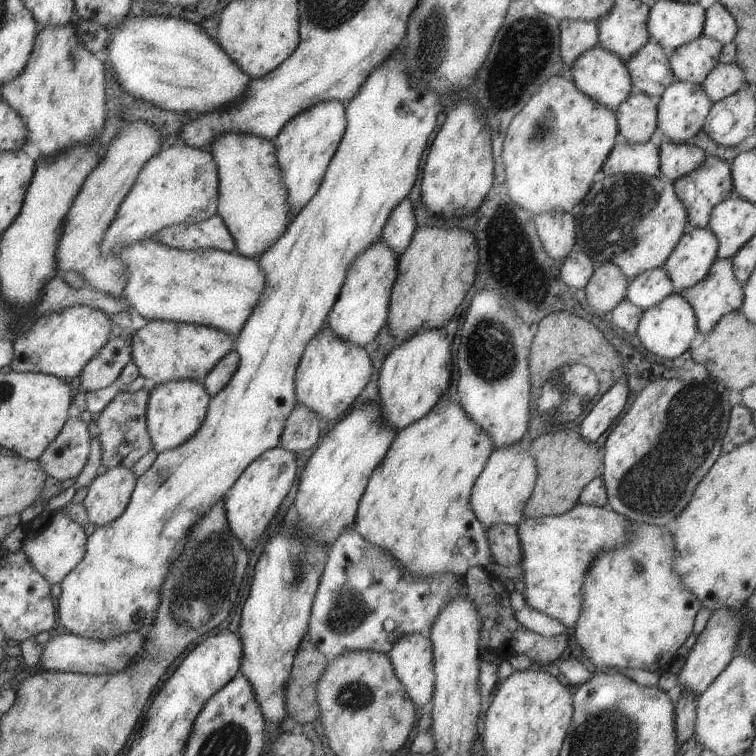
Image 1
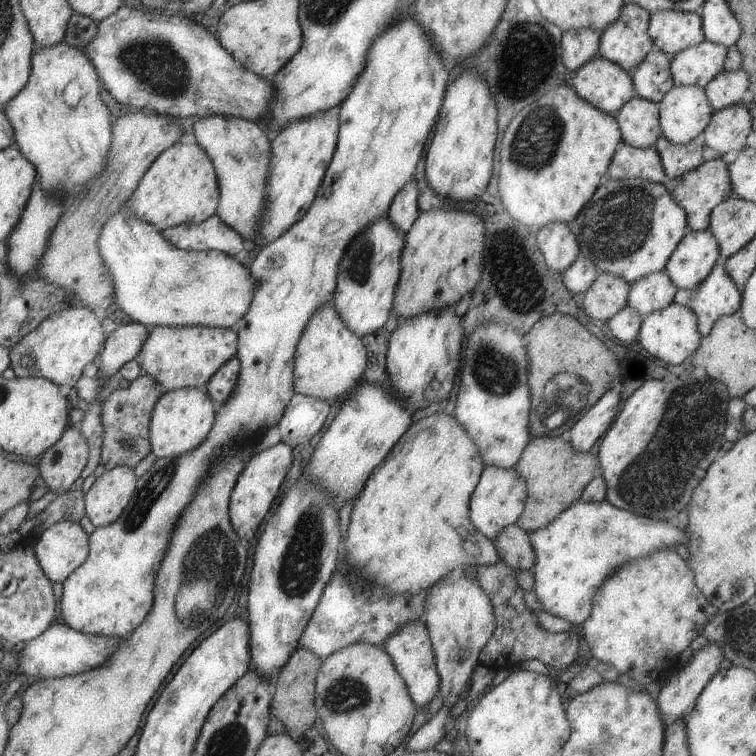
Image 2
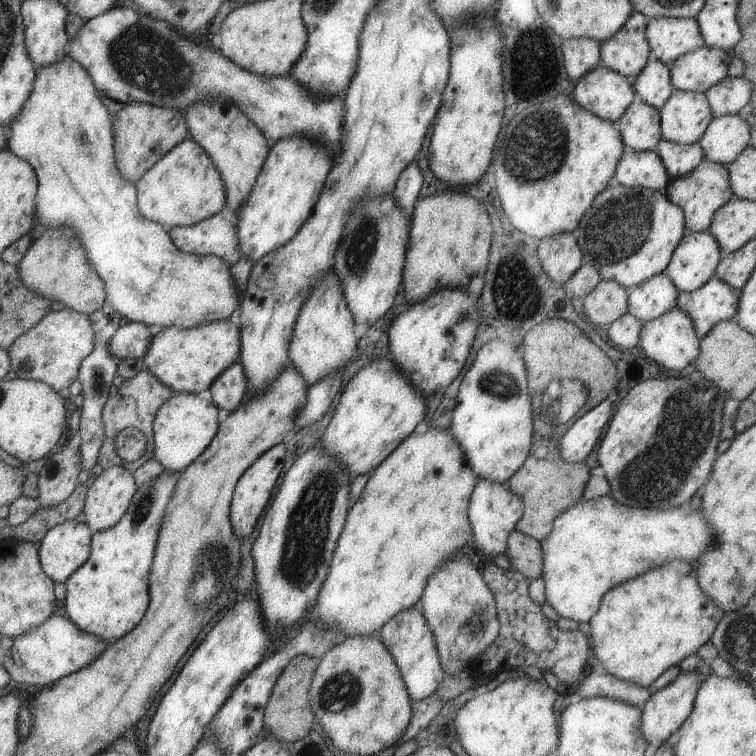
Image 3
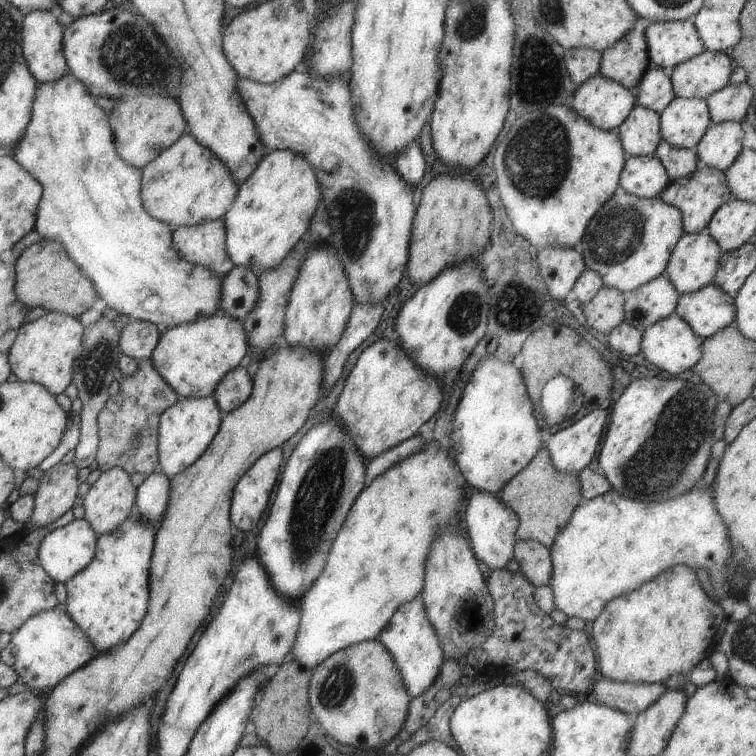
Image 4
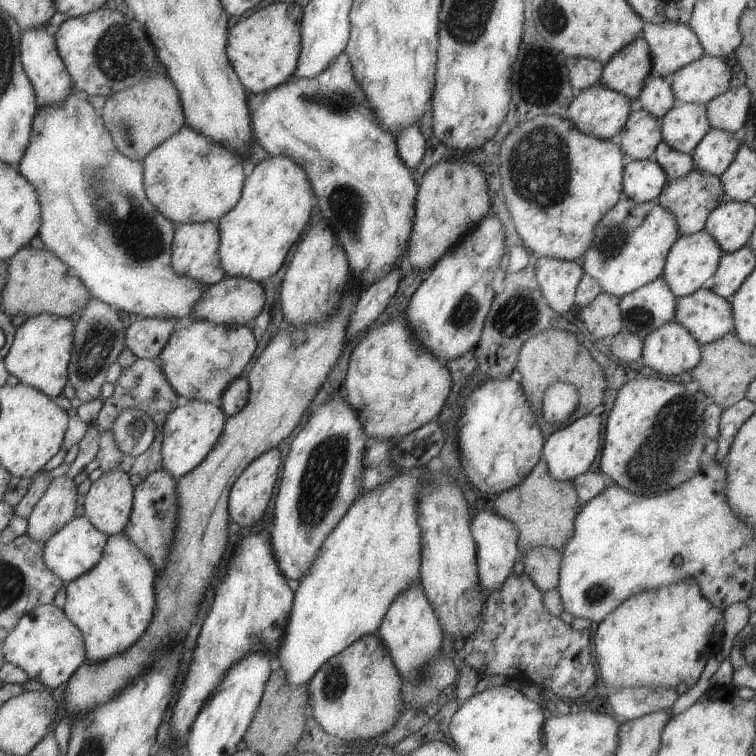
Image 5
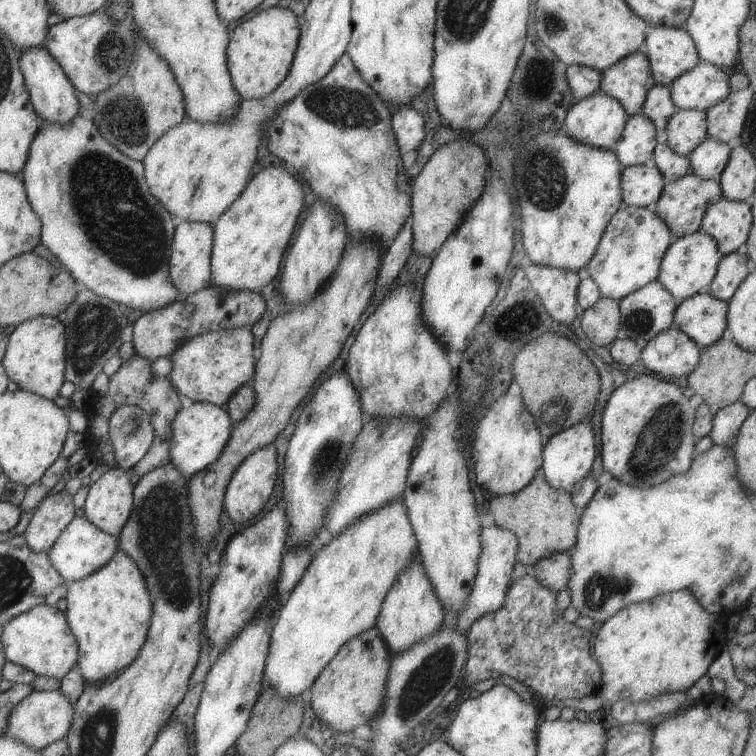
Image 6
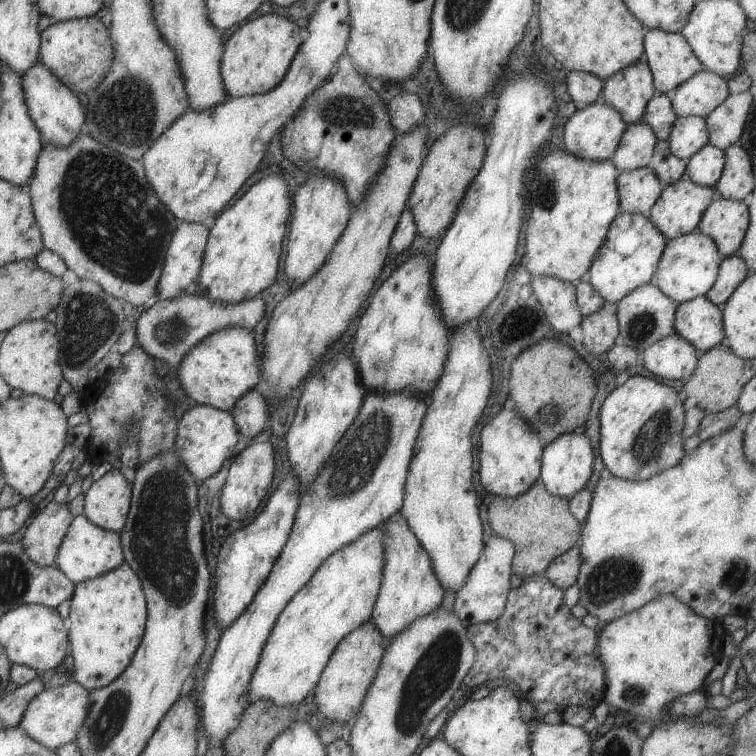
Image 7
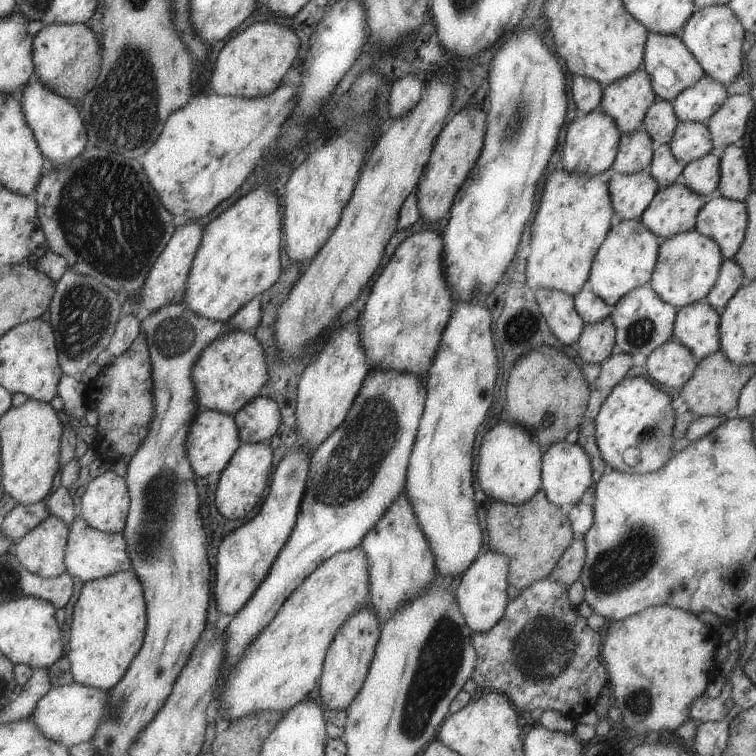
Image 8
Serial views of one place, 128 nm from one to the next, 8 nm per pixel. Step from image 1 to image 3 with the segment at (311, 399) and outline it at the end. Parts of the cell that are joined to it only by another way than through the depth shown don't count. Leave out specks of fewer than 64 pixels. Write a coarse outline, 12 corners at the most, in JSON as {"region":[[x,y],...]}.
{"region":[[330,270],[304,299],[288,346],[309,388],[357,356]]}

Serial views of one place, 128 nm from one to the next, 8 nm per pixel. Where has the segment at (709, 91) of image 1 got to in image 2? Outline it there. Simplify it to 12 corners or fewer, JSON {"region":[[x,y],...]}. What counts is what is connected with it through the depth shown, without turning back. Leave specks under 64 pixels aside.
{"region":[[741,68],[723,69],[702,89],[712,110],[740,101],[748,89]]}

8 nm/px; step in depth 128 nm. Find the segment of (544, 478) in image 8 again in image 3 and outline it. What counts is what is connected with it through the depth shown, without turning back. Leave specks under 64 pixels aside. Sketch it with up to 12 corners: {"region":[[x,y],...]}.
{"region":[[603,399],[557,440],[566,463],[583,461],[613,416]]}

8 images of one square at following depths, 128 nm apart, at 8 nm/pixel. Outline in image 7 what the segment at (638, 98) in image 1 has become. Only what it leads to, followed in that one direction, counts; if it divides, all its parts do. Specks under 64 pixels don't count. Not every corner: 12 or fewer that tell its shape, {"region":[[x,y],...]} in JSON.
{"region":[[628,124],[610,161],[647,167],[657,141],[648,124]]}

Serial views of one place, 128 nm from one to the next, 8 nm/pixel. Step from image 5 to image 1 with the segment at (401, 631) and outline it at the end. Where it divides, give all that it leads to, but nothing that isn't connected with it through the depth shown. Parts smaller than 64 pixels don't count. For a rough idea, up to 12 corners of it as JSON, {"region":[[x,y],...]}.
{"region":[[407,634],[386,653],[416,708],[431,704],[432,647]]}

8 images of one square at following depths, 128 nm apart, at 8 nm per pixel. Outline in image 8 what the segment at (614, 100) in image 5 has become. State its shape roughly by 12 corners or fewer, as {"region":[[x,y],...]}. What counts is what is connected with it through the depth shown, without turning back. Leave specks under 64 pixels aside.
{"region":[[595,109],[565,128],[563,170],[610,170],[622,136]]}

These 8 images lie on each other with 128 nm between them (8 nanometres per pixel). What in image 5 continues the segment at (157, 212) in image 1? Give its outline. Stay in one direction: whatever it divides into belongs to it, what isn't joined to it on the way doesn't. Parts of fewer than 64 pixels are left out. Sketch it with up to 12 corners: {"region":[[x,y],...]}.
{"region":[[184,125],[143,158],[171,223],[237,204],[245,156]]}

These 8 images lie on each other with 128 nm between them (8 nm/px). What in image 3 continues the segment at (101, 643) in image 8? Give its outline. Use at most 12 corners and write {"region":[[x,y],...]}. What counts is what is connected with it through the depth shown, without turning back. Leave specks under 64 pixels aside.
{"region":[[179,474],[139,484],[64,582],[67,618],[113,642],[141,620]]}

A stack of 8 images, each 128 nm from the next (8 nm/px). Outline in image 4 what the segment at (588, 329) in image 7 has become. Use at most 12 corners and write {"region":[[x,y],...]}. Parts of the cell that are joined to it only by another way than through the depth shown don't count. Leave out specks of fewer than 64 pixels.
{"region":[[603,285],[582,303],[587,324],[607,334],[624,320],[624,298]]}

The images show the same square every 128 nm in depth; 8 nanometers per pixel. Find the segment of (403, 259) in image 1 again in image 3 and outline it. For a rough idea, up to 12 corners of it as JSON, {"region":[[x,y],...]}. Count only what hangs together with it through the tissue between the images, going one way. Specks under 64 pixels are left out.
{"region":[[419,200],[401,284],[407,305],[485,272],[483,204]]}

